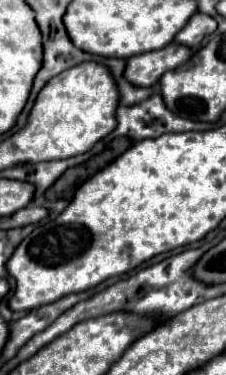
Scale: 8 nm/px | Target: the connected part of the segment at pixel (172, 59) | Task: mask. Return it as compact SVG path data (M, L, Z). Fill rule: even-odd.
M179 42L167 44L167 48L159 48L159 52L145 52L143 56L131 56L127 60L125 78L135 86L153 86L161 80L167 70L175 70L185 64L193 54L193 48L183 46Z

